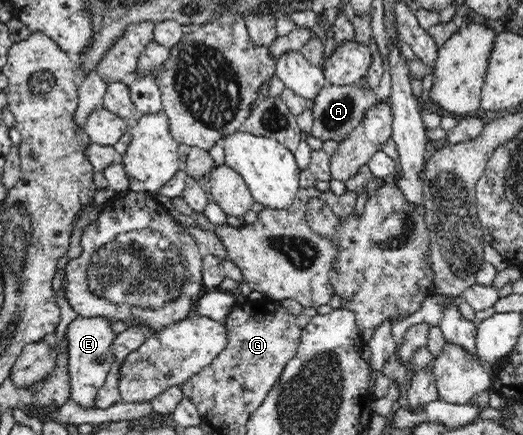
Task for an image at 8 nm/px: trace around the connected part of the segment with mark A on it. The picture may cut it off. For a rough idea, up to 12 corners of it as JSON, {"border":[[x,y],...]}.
{"border":[[330,85],[314,99],[310,135],[344,142],[377,102],[360,85]]}

